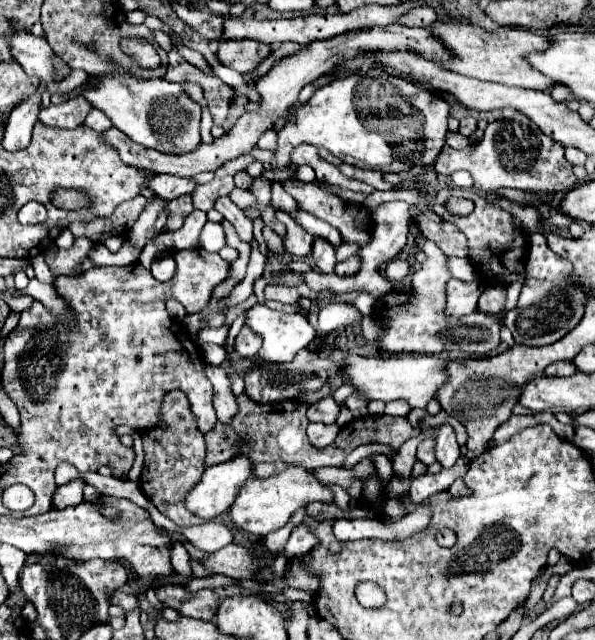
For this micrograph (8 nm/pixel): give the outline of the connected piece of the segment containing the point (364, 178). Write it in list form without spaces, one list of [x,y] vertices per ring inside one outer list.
[[[345,163],[339,165],[339,171],[343,175],[347,175],[347,177],[351,177],[351,179],[356,179],[373,186],[378,191],[388,191],[395,188],[394,185],[383,179],[383,174],[379,171],[363,170],[359,169],[359,167],[353,167],[353,165],[345,165]]]

